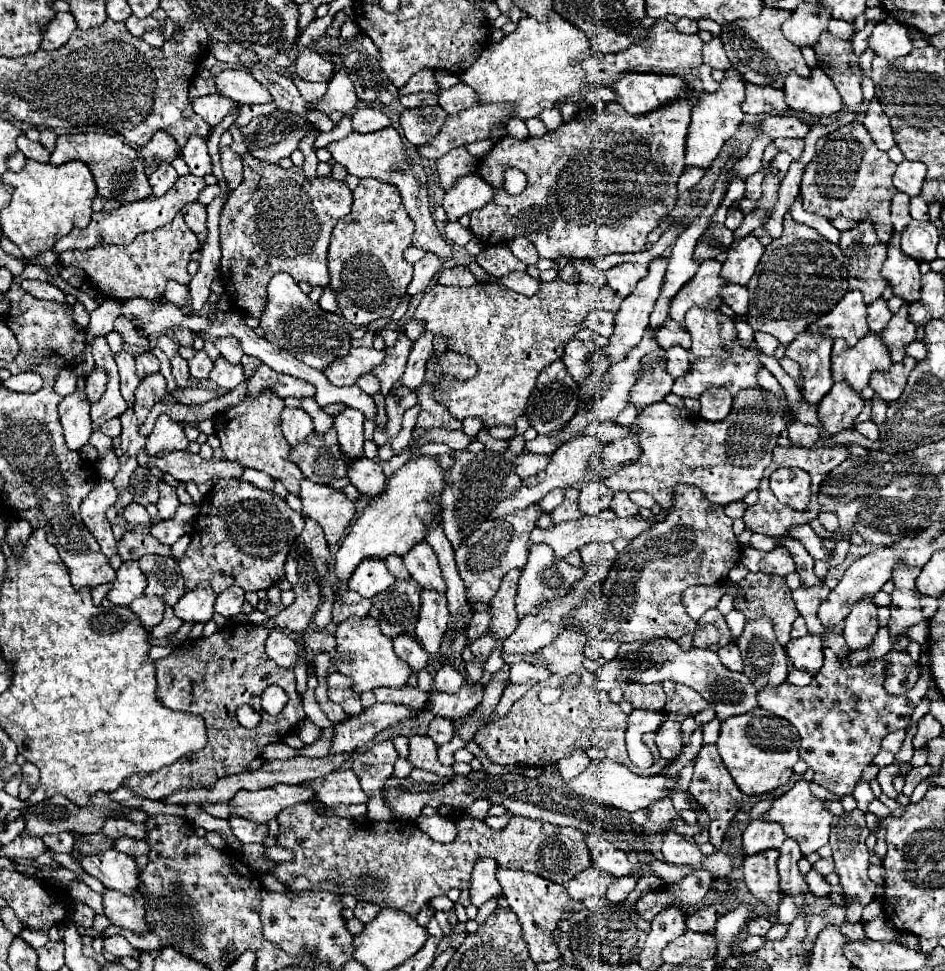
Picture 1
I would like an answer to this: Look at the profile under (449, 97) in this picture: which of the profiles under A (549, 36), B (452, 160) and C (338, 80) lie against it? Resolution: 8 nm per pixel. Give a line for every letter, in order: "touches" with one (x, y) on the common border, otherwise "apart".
A: touches (471, 89)
B: apart
C: apart

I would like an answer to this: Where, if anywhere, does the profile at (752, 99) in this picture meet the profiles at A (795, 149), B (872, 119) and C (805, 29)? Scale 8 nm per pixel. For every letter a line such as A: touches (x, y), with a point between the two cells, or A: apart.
A: apart
B: apart
C: apart

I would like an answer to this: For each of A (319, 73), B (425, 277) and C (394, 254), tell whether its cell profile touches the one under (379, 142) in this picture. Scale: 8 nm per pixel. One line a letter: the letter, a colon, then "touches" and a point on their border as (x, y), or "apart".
A: apart
B: touches (436, 255)
C: touches (400, 198)

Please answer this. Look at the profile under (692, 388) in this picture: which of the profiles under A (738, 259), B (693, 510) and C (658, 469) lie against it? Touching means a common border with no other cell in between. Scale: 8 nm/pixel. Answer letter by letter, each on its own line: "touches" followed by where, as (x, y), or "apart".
A: apart
B: apart
C: touches (745, 389)

